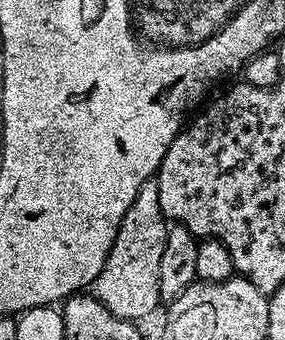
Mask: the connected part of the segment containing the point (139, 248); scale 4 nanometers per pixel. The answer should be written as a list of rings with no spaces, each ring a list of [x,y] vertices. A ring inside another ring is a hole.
[[[154,178],[146,180],[141,190],[137,190],[133,206],[129,206],[125,218],[119,223],[117,238],[109,250],[109,258],[93,285],[95,299],[113,315],[122,320],[143,322],[155,307],[160,307],[161,254],[165,251],[168,227],[157,196],[157,182]]]

